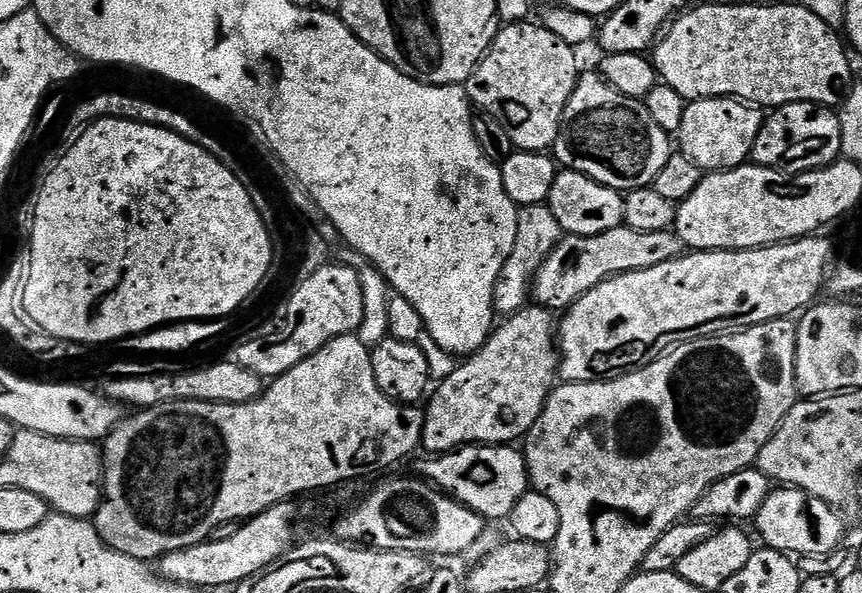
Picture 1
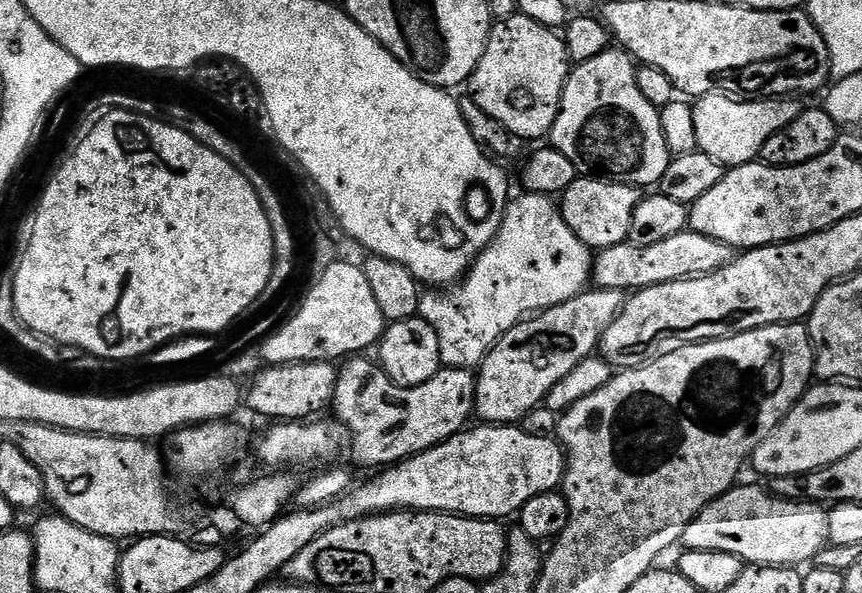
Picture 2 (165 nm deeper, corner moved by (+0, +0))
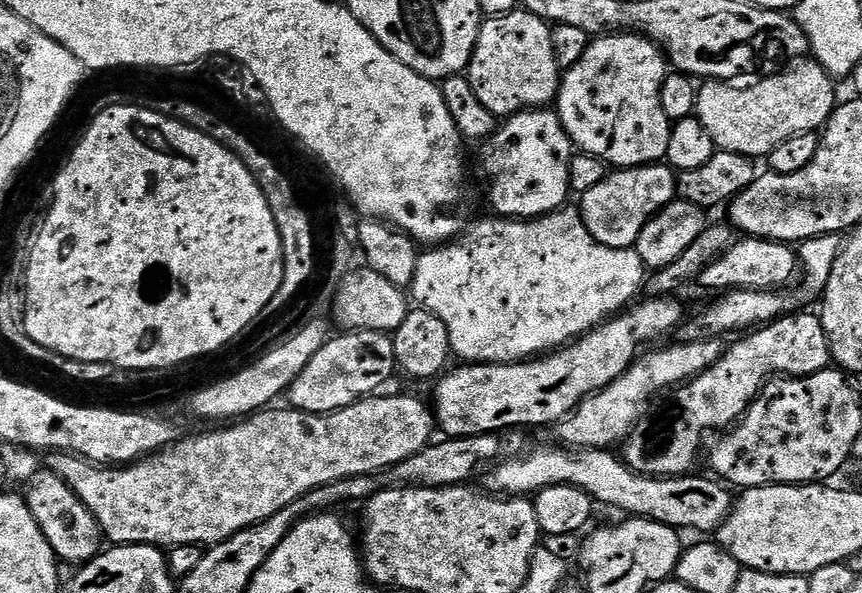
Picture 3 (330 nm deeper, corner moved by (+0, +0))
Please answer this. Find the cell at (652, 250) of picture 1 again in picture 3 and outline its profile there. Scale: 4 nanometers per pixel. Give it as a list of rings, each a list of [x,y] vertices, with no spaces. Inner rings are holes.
[[[758,236],[737,239],[725,250],[721,256],[706,270],[702,270],[698,284],[699,287],[713,288],[716,294],[723,294],[729,290],[739,290],[745,288],[751,292],[774,292],[787,289],[788,283],[798,276],[798,252],[793,245],[785,244],[779,240],[762,240]]]

